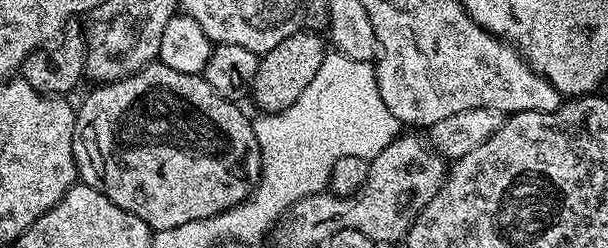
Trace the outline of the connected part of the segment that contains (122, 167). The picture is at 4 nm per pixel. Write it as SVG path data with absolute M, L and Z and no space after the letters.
M153 61L147 63L140 71L134 72L130 77L119 79L113 83L102 83L91 88L93 91L81 101L80 107L75 108L76 128L74 129L74 161L79 182L85 183L101 191L114 205L126 209L126 213L134 213L134 217L142 217L146 225L153 232L174 229L178 225L186 225L190 221L209 219L218 213L228 211L234 205L238 205L252 193L254 181L260 178L260 150L258 149L258 137L254 137L252 119L244 116L244 111L239 102L218 97L210 89L210 85L204 79L203 74L187 75L178 73L178 69L170 69L170 65Z

